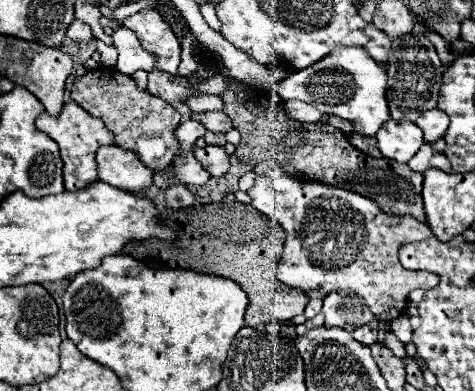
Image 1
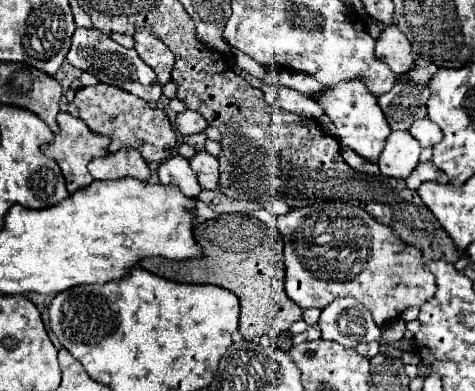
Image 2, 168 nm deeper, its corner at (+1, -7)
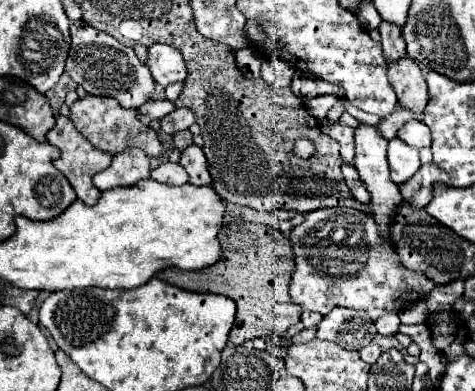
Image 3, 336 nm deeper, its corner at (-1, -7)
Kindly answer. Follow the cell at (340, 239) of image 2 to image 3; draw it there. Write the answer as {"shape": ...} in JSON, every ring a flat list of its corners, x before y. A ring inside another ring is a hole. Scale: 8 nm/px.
{"shape":[[316,209,306,213,304,223,294,227,288,239,296,261,290,281,290,297,308,311,328,315,334,307,352,307,366,311,376,321,382,315,400,313,410,303,424,299,436,287,436,283,432,283,432,279,428,279,424,273,410,271,400,263,394,247,380,235,370,213,334,213,332,209]]}

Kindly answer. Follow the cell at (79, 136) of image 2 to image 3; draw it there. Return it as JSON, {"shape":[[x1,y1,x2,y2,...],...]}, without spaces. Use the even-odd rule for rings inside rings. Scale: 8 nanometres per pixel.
{"shape":[[62,115,56,117,56,125,54,125,54,127,50,129,50,133,48,133,48,143,56,145,56,147,60,149,60,157,54,161,54,165,56,165,58,171,70,181,70,185,74,187,78,199,84,201,86,205,94,205,94,203,98,201,98,197,100,197,100,191,92,185,92,175,98,173,98,171,102,171,102,169,106,169,106,167,110,167,112,155,94,149,94,147,76,131,72,119,62,117]]}

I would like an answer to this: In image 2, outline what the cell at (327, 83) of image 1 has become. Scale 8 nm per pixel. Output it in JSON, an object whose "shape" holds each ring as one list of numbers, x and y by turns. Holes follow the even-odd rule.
{"shape":[[350,81,350,83,342,83,342,87,328,87,328,91,316,99,324,107,332,123,336,125,336,139,340,141,340,145,352,149,366,161,376,163,384,149,386,137,390,135,390,125,386,123,374,95,370,95,370,91,362,87,362,83]]}

